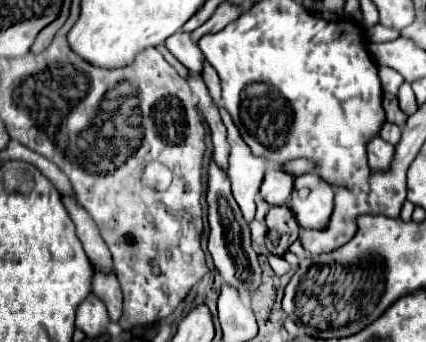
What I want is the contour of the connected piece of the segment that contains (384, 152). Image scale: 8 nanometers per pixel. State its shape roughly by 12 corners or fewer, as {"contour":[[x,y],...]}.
{"contour":[[381,137],[367,143],[371,171],[383,171],[393,145]]}

